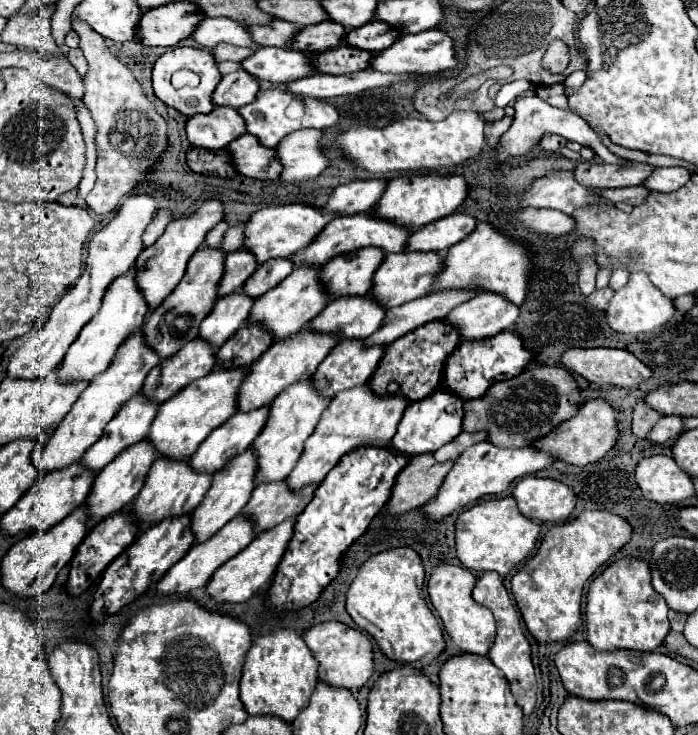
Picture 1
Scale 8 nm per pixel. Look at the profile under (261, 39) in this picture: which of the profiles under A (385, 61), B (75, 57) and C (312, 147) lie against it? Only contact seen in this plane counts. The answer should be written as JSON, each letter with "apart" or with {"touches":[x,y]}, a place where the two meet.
{"A":"apart","B":"apart","C":"apart"}

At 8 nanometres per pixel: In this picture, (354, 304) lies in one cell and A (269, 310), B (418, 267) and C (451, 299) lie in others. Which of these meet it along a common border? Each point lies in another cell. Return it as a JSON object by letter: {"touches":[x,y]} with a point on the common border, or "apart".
{"A":{"touches":[316,315]},"B":{"touches":[376,303]},"C":{"touches":[378,327]}}

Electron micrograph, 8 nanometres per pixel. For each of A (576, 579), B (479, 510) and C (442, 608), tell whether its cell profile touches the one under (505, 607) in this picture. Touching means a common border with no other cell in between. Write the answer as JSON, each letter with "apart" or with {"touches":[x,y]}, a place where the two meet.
{"A":{"touches":[515,605]},"B":{"touches":[493,571]},"C":{"touches":[489,609]}}

